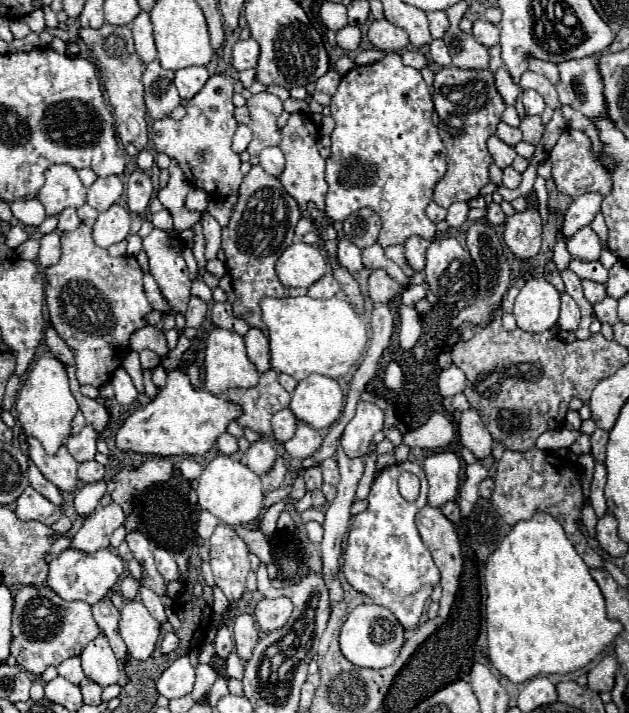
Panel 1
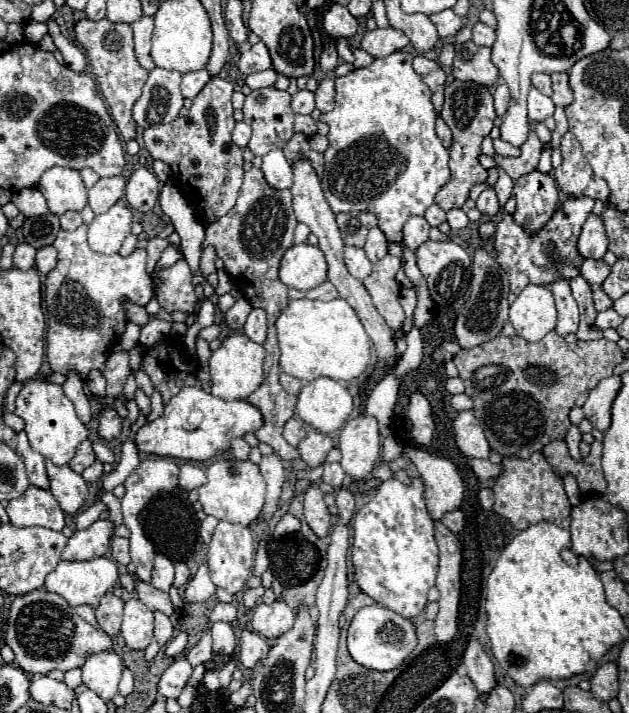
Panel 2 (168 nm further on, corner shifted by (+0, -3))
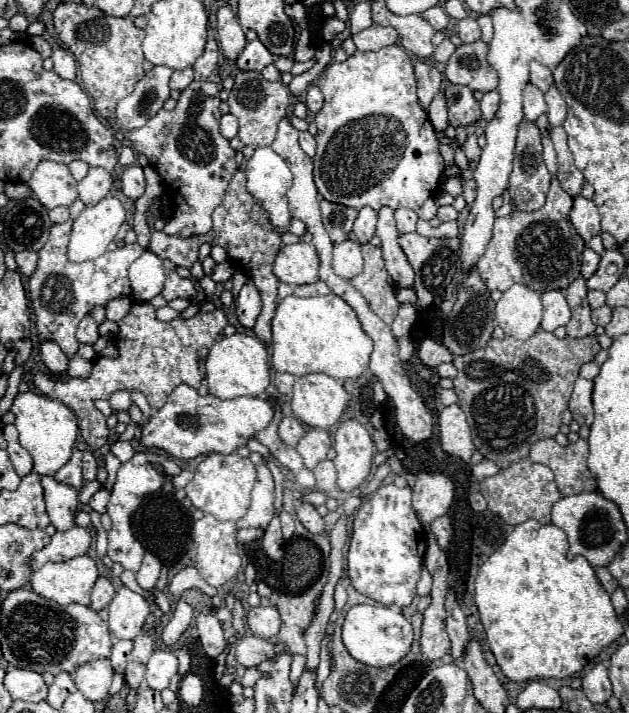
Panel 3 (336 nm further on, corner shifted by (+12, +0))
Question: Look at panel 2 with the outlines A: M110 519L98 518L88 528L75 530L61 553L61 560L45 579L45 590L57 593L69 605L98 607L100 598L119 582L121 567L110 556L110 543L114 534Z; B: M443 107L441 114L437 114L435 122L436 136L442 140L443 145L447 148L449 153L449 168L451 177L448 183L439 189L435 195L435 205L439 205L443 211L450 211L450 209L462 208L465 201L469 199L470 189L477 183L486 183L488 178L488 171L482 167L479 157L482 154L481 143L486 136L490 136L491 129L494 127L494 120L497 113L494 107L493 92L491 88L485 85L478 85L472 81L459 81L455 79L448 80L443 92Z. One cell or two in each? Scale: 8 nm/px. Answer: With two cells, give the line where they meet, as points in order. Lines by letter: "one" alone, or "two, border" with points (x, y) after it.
A: two, border (108, 555), (86, 560), (61, 560)
B: two, border (441, 114), (441, 118), (451, 131), (451, 139), (447, 147)

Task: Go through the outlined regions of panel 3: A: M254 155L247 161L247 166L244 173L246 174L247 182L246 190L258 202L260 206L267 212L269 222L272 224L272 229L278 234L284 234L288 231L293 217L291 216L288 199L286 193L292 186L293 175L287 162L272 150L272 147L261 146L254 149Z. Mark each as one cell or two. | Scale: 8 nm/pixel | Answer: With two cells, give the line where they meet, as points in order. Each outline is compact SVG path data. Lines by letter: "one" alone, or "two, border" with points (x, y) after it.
A: one

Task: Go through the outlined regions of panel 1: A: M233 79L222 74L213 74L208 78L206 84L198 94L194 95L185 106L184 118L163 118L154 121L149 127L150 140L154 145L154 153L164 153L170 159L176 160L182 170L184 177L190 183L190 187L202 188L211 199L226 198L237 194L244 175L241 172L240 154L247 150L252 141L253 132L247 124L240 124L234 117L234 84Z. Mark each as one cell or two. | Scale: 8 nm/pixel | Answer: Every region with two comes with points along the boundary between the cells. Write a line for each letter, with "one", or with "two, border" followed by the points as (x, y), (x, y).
A: two, border (238, 122), (235, 132), (231, 137), (231, 148), (238, 155)

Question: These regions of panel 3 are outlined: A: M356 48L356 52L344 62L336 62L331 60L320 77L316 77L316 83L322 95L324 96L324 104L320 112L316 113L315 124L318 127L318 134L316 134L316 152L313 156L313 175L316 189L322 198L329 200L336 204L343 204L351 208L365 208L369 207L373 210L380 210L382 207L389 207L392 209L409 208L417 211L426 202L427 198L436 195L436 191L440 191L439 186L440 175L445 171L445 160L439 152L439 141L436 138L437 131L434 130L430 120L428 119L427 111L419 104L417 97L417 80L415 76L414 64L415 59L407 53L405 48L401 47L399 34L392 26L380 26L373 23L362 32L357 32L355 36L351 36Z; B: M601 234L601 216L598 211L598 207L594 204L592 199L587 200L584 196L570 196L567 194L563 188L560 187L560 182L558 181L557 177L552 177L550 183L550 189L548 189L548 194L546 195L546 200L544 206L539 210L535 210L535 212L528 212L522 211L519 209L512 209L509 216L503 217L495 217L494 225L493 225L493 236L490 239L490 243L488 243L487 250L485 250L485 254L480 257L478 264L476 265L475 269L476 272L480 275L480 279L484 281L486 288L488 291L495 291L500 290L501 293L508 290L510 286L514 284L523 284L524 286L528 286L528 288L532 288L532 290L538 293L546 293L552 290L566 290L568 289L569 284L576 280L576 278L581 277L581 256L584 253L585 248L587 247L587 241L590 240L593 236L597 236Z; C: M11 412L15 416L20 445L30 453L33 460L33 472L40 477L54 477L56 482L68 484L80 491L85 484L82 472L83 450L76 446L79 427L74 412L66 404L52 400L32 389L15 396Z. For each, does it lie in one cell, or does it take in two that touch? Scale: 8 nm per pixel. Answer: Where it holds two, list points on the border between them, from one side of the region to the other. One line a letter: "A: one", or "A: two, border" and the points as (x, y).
A: two, border (399, 43), (391, 43), (376, 50), (358, 50)
B: two, border (573, 197), (569, 211), (569, 221), (575, 231), (586, 241)
C: two, border (76, 446), (72, 449), (71, 456), (67, 462), (52, 476)

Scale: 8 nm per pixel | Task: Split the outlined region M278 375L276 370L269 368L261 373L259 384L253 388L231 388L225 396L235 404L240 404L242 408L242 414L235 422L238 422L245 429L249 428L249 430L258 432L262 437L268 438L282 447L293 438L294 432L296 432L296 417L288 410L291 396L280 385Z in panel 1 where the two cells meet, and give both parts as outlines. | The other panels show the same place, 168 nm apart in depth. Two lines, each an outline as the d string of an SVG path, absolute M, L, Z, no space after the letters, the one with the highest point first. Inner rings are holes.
M269 368L261 373L259 384L253 388L231 388L225 394L242 408L242 414L235 422L273 442L271 420L277 412L288 408L291 401L290 393L280 385L278 375L276 370Z
M285 408L273 416L271 425L275 442L282 447L288 440L293 438L294 432L296 432L296 417L288 408Z

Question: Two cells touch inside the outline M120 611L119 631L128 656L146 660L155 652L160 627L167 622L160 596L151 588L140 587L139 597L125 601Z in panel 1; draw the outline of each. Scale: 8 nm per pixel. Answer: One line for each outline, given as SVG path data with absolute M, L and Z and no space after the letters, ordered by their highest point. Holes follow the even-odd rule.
M140 587L139 599L143 602L144 607L148 609L148 612L160 622L160 625L167 622L165 607L156 592L148 587Z
M139 597L125 601L120 611L119 631L124 639L128 656L146 660L155 652L160 622L148 612Z

